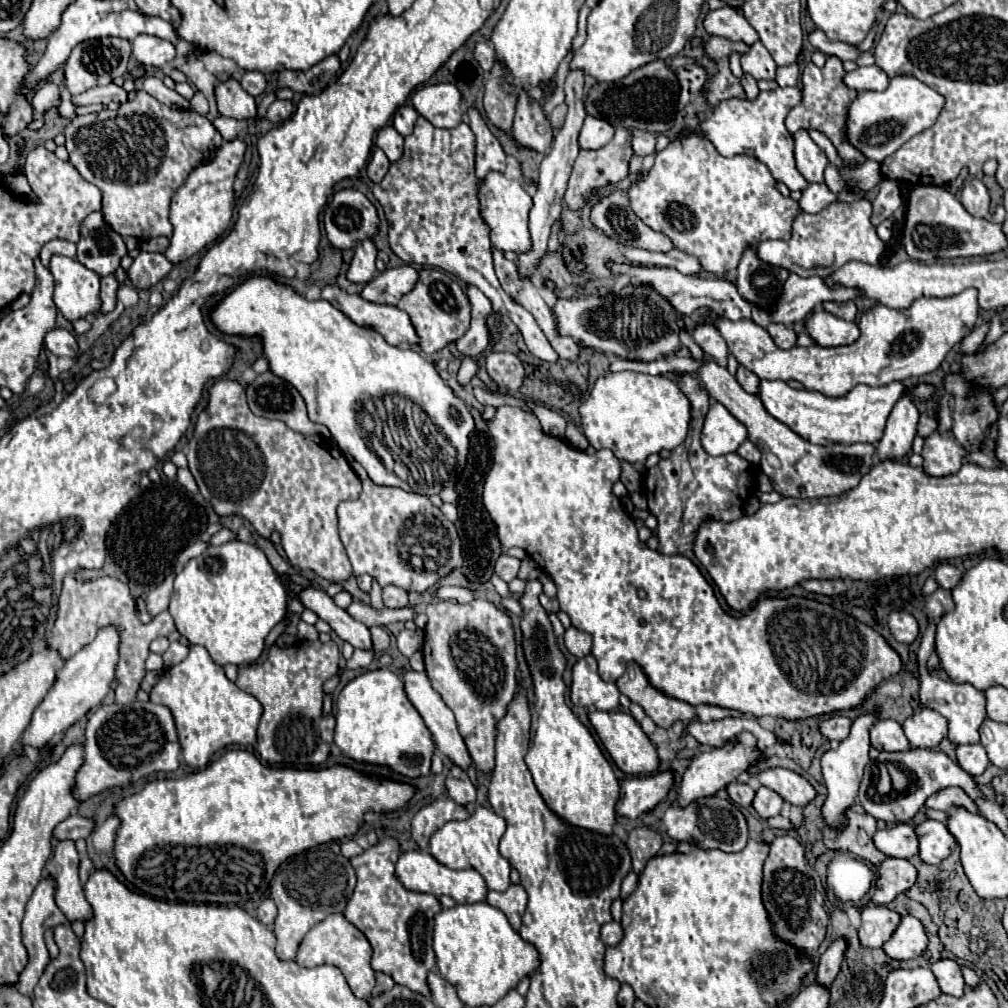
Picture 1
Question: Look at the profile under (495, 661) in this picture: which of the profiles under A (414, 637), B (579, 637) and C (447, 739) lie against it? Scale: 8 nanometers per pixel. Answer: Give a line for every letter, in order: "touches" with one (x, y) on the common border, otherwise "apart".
A: touches (423, 640)
B: apart
C: touches (453, 715)

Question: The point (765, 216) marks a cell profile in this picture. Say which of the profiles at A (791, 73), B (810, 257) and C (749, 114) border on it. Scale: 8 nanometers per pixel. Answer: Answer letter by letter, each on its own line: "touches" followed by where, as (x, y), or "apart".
A: apart
B: touches (779, 238)
C: touches (740, 154)

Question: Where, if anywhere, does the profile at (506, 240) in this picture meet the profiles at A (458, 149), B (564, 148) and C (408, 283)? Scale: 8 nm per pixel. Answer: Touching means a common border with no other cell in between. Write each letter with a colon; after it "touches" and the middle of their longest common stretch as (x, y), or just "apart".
A: touches (482, 218)
B: touches (528, 226)
C: apart

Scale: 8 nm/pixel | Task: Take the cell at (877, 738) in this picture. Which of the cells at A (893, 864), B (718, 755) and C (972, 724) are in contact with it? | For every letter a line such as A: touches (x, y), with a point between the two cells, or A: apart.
A: apart
B: apart
C: apart

